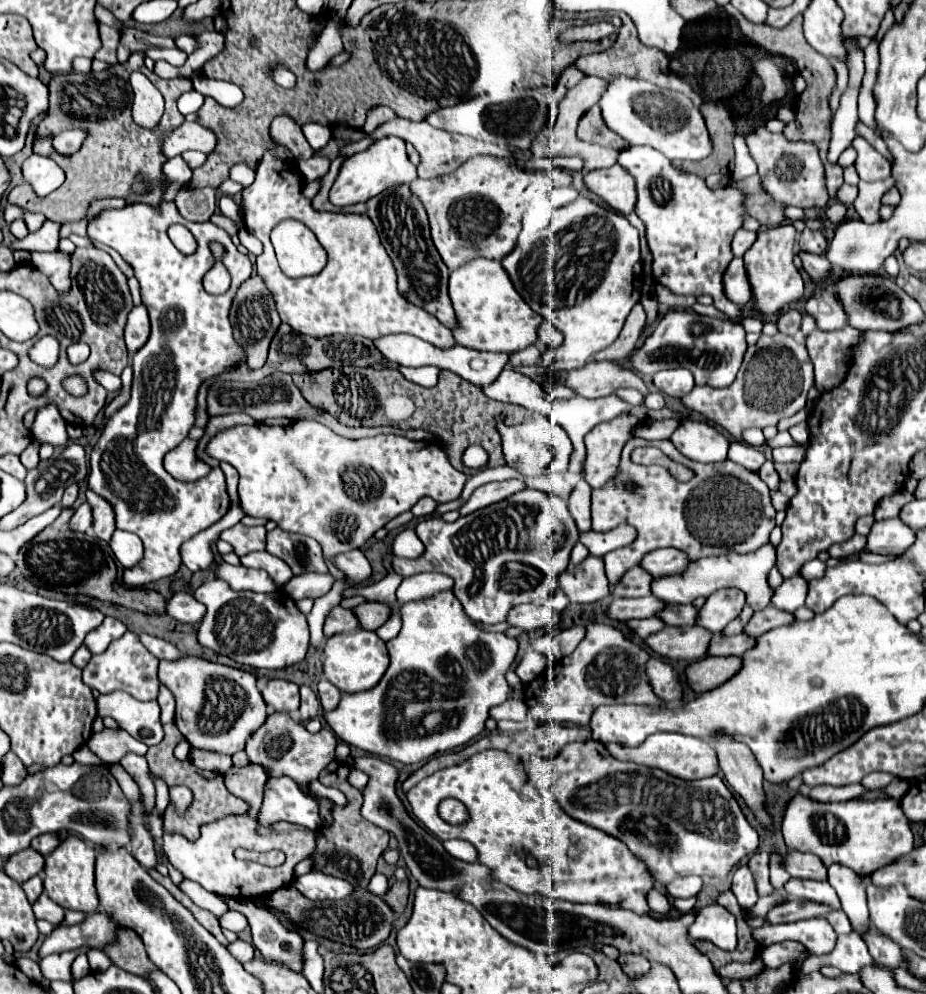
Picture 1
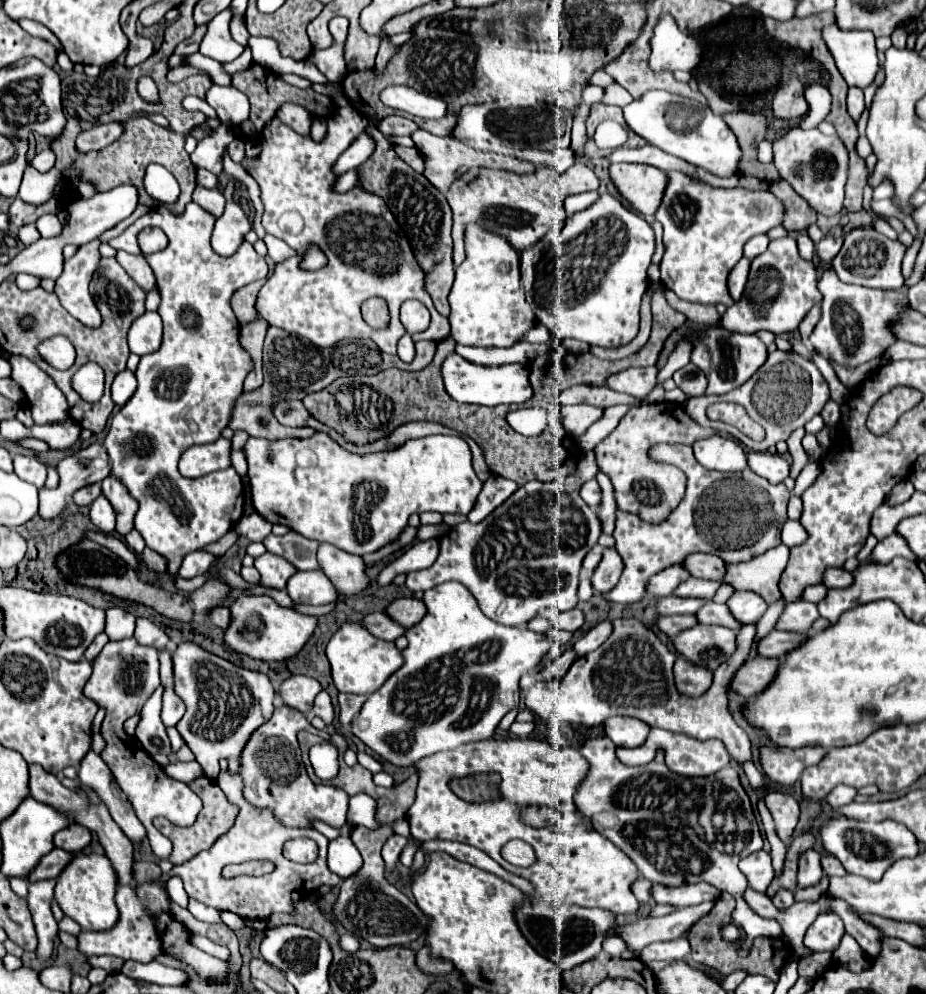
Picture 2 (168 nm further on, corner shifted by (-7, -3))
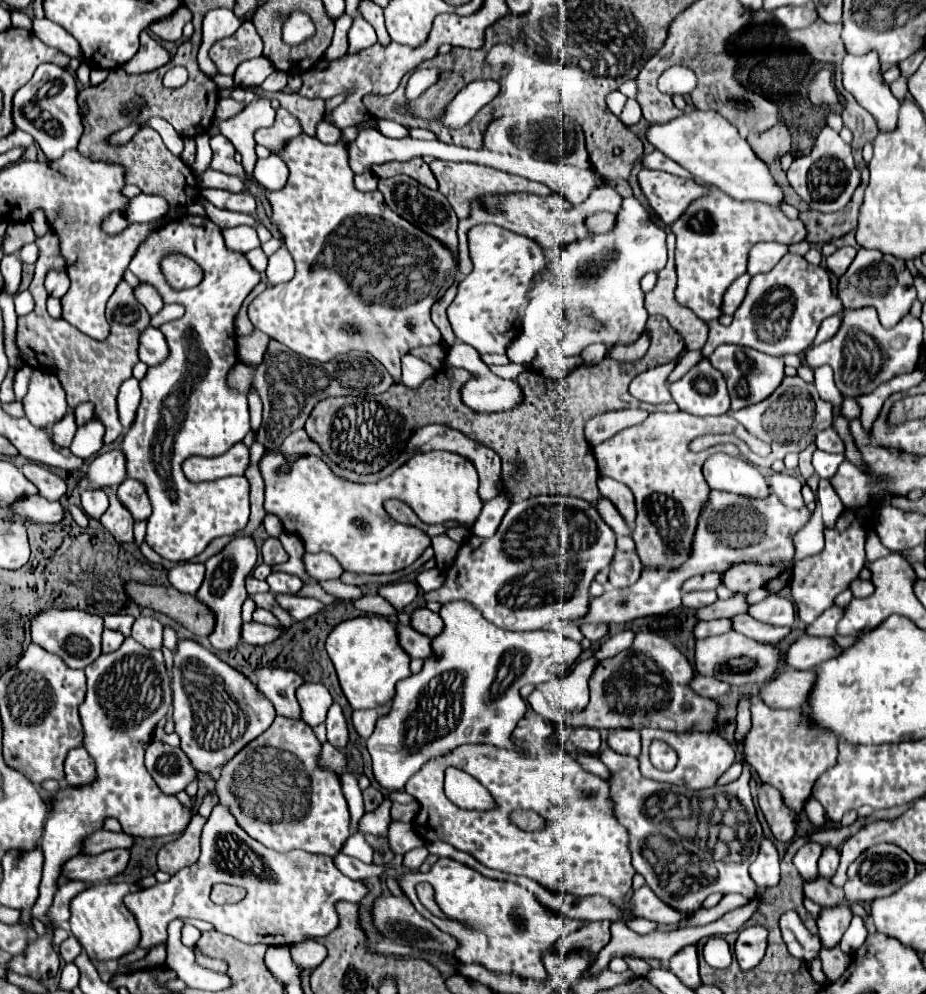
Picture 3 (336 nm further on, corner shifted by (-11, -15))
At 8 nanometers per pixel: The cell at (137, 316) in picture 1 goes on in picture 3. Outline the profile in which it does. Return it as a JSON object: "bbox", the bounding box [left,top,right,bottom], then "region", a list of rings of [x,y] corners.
{"bbox":[140,326,170,366],"region":[[[148,326],[140,336],[140,360],[148,366],[158,366],[168,358],[170,350],[160,328]]]}

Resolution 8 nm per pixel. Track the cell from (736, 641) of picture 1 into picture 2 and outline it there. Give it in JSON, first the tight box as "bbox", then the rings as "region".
{"bbox":[758,632,802,658],"region":[[[770,632],[768,636],[764,636],[762,640],[758,640],[758,656],[764,658],[778,658],[782,654],[786,654],[790,648],[796,648],[802,642],[802,634],[794,634],[794,632]]]}

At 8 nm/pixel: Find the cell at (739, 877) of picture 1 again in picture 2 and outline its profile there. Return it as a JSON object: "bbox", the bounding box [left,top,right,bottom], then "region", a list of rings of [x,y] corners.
{"bbox":[740,850,774,894],"region":[[[760,850],[760,852],[754,852],[752,856],[746,856],[740,862],[740,870],[746,876],[750,888],[754,888],[756,892],[766,894],[766,890],[768,890],[772,878],[774,878],[772,864],[770,864],[770,854],[768,852]]]}

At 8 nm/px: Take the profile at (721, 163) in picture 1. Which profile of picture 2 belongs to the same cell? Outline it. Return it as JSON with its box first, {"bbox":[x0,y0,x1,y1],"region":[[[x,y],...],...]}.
{"bbox":[722,112,778,182],"region":[[[730,112],[730,114],[724,114],[722,120],[736,134],[742,150],[738,170],[748,172],[748,176],[756,176],[766,182],[776,180],[778,178],[776,168],[772,164],[760,164],[756,160],[756,144],[762,142],[766,134],[766,116],[748,114],[748,112]]]}

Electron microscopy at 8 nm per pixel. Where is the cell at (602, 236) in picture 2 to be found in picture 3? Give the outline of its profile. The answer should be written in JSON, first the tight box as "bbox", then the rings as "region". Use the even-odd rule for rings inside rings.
{"bbox":[554,198,666,356],"region":[[[626,198],[622,202],[622,208],[618,212],[618,222],[612,232],[594,234],[586,240],[578,240],[578,242],[566,246],[558,260],[562,260],[562,276],[558,276],[558,280],[562,280],[560,282],[562,288],[560,288],[560,294],[554,296],[556,298],[554,304],[562,304],[562,300],[566,300],[566,328],[562,328],[562,352],[566,356],[576,356],[586,346],[596,344],[596,342],[602,342],[606,346],[636,342],[648,320],[640,280],[644,274],[660,272],[666,266],[666,232],[652,220],[650,210],[646,206],[642,206],[636,198]],[[580,308],[588,308],[592,312],[592,316],[604,324],[604,328],[590,330],[590,328],[578,326],[576,320],[578,320]]]}

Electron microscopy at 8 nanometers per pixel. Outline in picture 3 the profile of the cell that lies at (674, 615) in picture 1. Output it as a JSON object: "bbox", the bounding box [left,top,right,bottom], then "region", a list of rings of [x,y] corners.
{"bbox":[734,614,792,644],"region":[[[742,614],[742,616],[734,616],[734,630],[758,640],[758,642],[768,642],[768,644],[778,644],[782,642],[790,632],[792,628],[778,628],[778,626],[770,626],[770,624],[762,624],[758,620],[754,620],[752,616],[748,614]]]}

